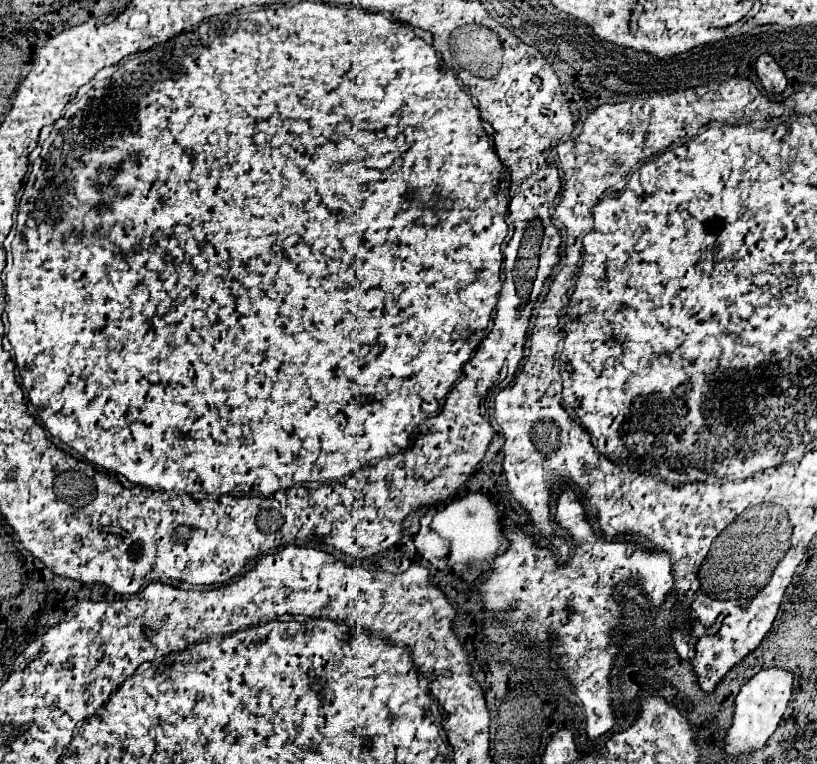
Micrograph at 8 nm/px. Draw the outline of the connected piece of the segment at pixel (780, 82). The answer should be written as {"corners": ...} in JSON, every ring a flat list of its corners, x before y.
{"corners":[[761,54,761,56,757,58,755,68,757,68,757,76,759,76,759,80,761,80,761,84,763,84,763,88,765,88,767,92,777,92,777,94,781,94,781,92,785,90,785,86,787,86,785,74,783,74,783,70,779,68,779,64,773,60,771,54]]}

